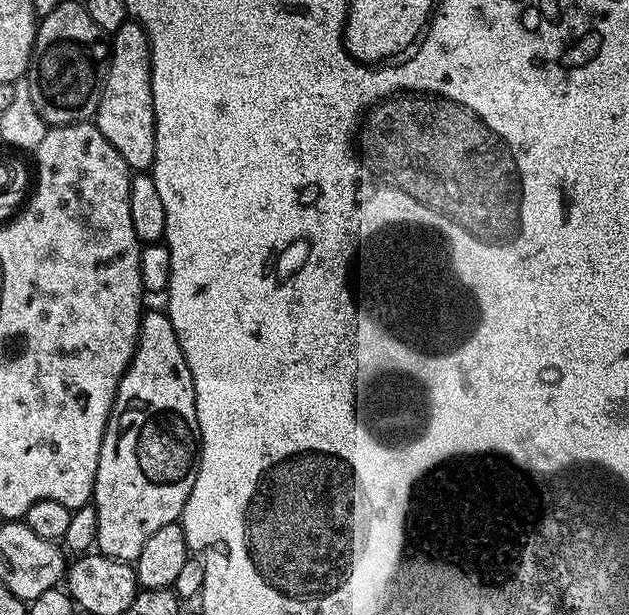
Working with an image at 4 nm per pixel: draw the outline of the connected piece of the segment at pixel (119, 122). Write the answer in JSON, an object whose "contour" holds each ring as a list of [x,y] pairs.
{"contour":[[[130,18],[111,36],[109,69],[95,117],[97,129],[119,150],[134,172],[149,172],[155,162],[155,106],[151,98],[151,54],[145,28]]]}

